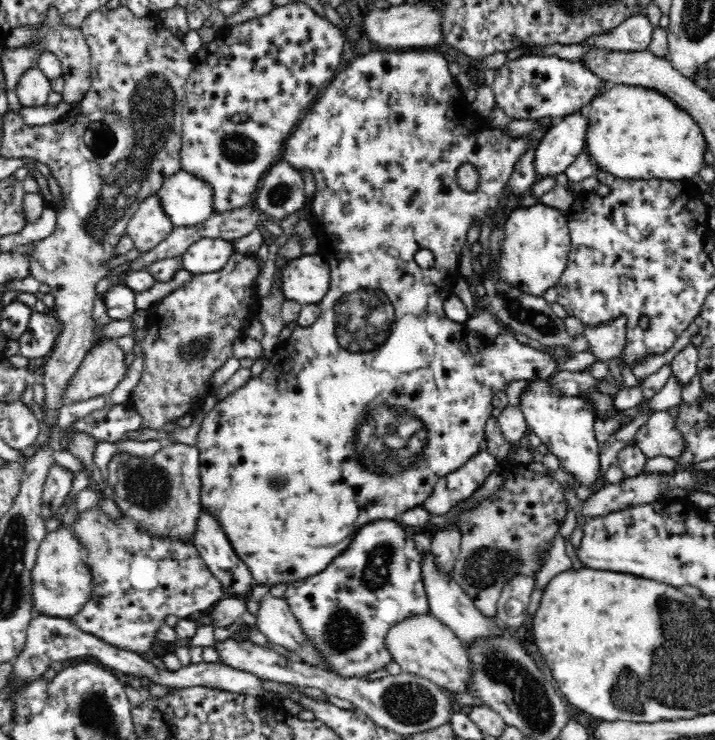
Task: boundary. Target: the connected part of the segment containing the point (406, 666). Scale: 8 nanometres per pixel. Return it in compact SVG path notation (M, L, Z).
M420 613L404 617L399 623L388 628L385 636L385 648L391 656L391 660L400 665L401 672L431 680L447 692L451 690L467 692L465 684L468 679L471 679L471 676L469 676L469 658L465 651L465 645L458 638L458 635L448 625L438 620L436 616L430 613Z

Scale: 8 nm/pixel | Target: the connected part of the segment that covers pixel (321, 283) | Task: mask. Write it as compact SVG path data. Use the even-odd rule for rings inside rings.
M317 253L288 260L281 272L284 298L302 305L318 305L331 288L329 264Z

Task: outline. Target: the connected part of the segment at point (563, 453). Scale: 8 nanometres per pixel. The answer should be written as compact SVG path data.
M534 380L530 382L530 388L525 393L522 400L521 412L525 417L529 427L529 433L535 434L540 438L541 443L546 446L550 454L554 454L559 460L561 470L565 470L574 479L574 482L579 486L586 488L594 488L598 484L600 478L600 451L598 451L598 439L595 437L594 424L596 416L592 415L590 405L579 396L556 396L556 393L548 386L548 380Z

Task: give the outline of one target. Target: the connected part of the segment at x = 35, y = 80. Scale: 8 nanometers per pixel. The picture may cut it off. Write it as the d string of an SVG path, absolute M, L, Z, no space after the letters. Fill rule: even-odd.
M31 68L21 77L15 88L18 102L21 106L44 106L48 100L51 82L44 77L41 70Z

